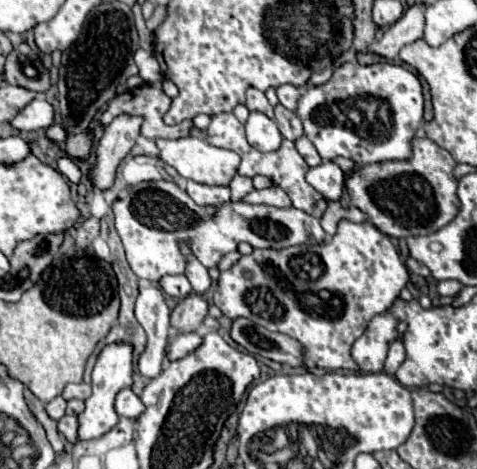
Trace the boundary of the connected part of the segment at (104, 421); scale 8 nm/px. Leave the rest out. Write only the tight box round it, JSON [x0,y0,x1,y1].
[78,342,134,440]

